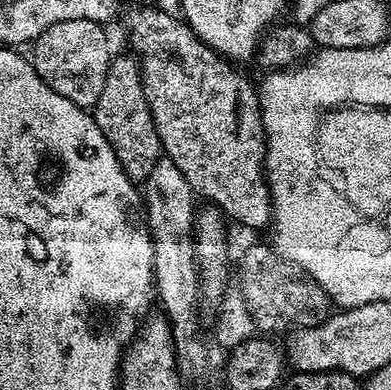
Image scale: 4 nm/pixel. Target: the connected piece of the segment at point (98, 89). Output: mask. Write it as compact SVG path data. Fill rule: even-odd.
M95 20L59 21L47 28L32 44L31 62L34 69L48 87L59 93L59 97L67 97L67 101L86 109L92 109L99 101L99 93L103 93L103 81L107 81L111 58L105 30Z

